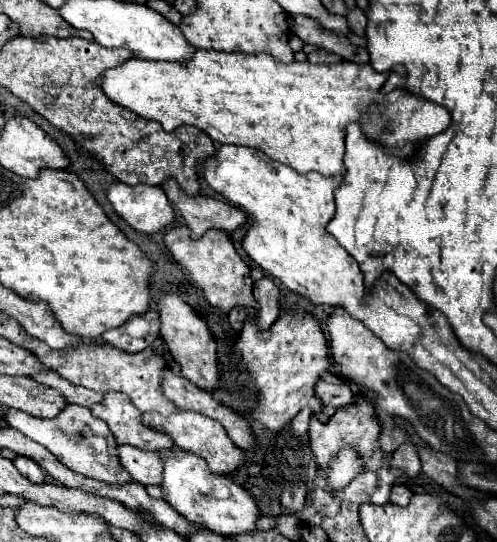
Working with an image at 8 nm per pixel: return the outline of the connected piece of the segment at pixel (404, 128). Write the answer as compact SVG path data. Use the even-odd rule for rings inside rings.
M196 50L194 56L190 60L184 60L184 62L152 62L152 60L138 60L138 58L130 58L126 62L122 62L120 66L114 66L114 68L108 68L102 76L100 76L100 88L102 92L116 104L132 110L134 114L142 116L142 118L148 118L148 120L156 120L162 124L162 128L166 132L172 132L174 128L182 126L182 124L192 124L200 130L204 130L214 142L220 142L220 144L238 144L238 146L250 146L250 148L256 148L260 152L264 152L268 158L276 160L276 162L282 162L294 170L298 170L300 174L306 174L306 172L320 172L324 176L336 176L336 174L344 174L346 168L342 164L342 158L344 158L344 136L346 136L346 124L348 122L360 122L362 118L362 126L366 124L366 134L370 138L382 138L382 144L392 152L392 154L398 154L398 156L408 156L416 150L416 146L420 146L426 138L434 136L434 134L440 134L444 132L448 126L450 126L450 114L446 108L438 106L438 104L432 104L428 100L422 100L420 96L414 96L410 92L406 92L404 88L398 88L396 92L390 92L386 96L380 94L380 88L382 84L388 80L388 74L386 72L376 72L370 64L354 64L354 62L338 62L338 64L310 64L310 62L290 62L290 64L284 64L284 62L276 62L276 58L272 58L270 54L242 54L242 52L216 52L216 50ZM382 126L388 128L386 134L382 134Z

